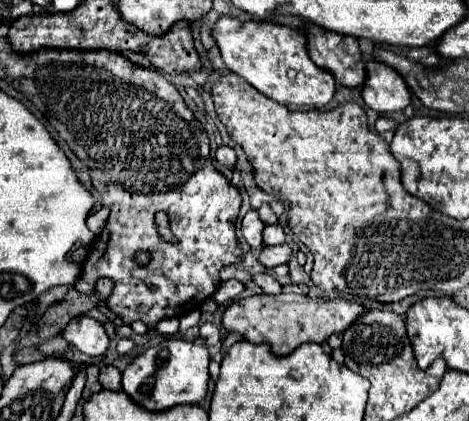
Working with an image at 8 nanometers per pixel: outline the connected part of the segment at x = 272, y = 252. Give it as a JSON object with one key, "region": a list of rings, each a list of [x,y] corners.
{"region":[[[280,244],[280,246],[264,246],[260,252],[260,262],[266,268],[274,268],[278,264],[286,264],[290,260],[290,246]]]}

